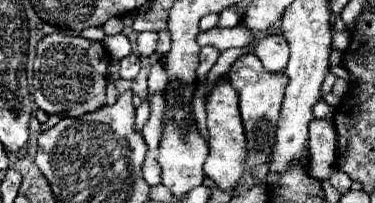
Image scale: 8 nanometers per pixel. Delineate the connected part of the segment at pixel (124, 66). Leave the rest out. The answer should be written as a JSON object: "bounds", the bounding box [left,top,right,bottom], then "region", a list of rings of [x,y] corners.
{"bounds":[119,54,139,80],"region":[[[129,54],[127,58],[123,58],[121,62],[121,68],[119,68],[119,76],[123,80],[135,80],[137,74],[139,74],[139,56],[137,54]]]}

